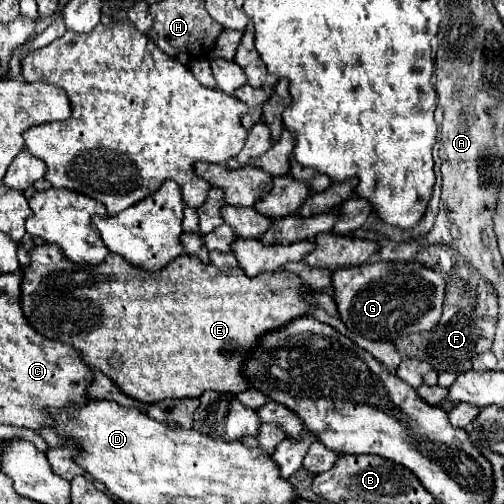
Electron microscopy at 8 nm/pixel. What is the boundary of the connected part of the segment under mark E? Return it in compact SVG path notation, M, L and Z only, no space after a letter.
M42 244L42 246L32 248L30 258L32 258L32 264L28 268L24 268L24 280L22 280L22 310L24 310L24 316L28 318L28 322L40 334L48 336L50 340L68 342L70 346L80 350L82 358L92 368L106 374L124 394L128 394L144 404L156 404L166 398L200 398L206 390L232 392L232 394L240 394L240 392L248 390L250 384L248 384L248 380L244 380L242 368L244 368L248 356L252 356L252 348L256 346L256 340L260 340L260 336L264 336L264 332L272 332L272 328L284 328L284 324L288 324L300 316L308 316L308 312L312 310L312 304L306 300L308 286L300 278L296 278L296 274L286 272L286 270L264 272L264 274L258 274L256 278L250 278L250 276L246 276L246 272L242 268L232 268L232 270L224 272L212 264L202 264L200 258L196 258L196 256L182 254L182 258L176 258L174 262L170 262L166 270L148 272L144 268L136 268L134 264L128 264L128 260L124 260L120 254L114 254L114 252L110 252L102 264L92 266L92 264L70 262L60 252L60 248L56 248L52 244Z

